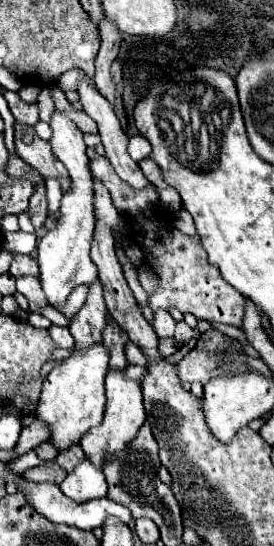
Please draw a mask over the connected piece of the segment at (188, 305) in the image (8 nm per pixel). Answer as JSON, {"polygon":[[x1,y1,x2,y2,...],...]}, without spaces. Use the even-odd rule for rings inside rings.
{"polygon":[[98,156,94,162,90,162,90,170,92,170,92,176,108,188,116,210,128,218,130,230,132,230,132,234,136,234,134,240,140,244,142,250,150,252,158,262,160,286,154,294,150,294,152,312,156,312,158,308,164,308,164,310,178,308,182,314,192,312,196,318,214,320,220,324,232,324,232,326,240,328,246,298,238,290,234,290,230,284,226,284,222,280,218,268,214,268,208,262,206,250,202,248,198,236,186,236,170,224,168,214,158,208,156,188,154,186,144,188,144,190,130,188,130,184,122,182,116,176,112,164,104,156],[144,212,158,212,162,218,160,218,160,222,154,222,154,220,148,220,144,216]]}

